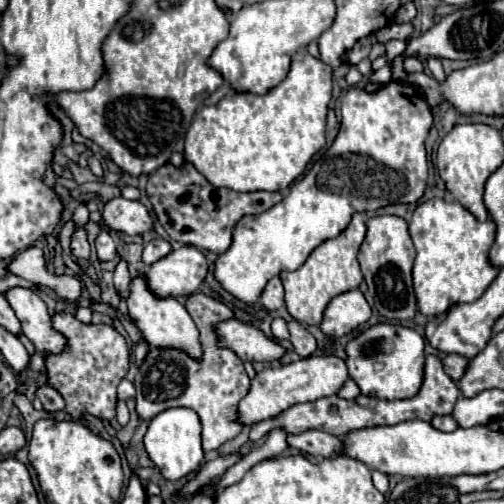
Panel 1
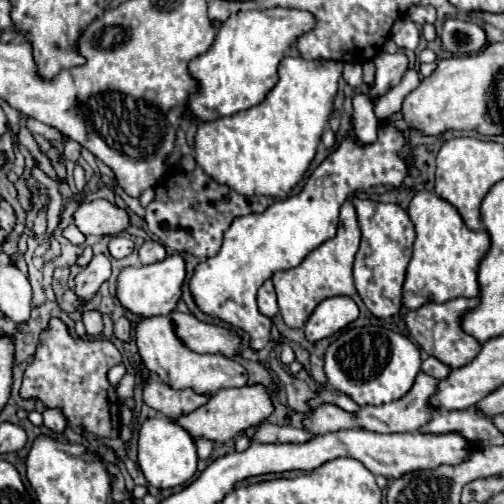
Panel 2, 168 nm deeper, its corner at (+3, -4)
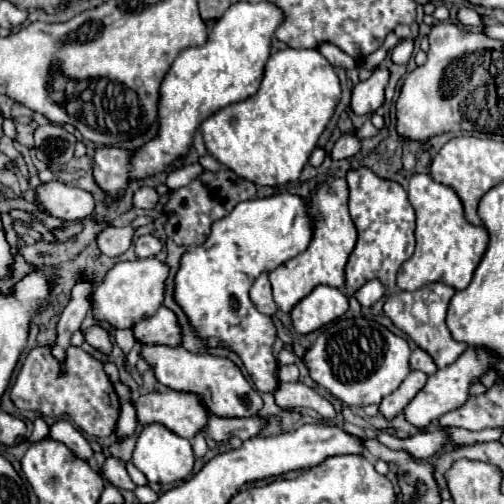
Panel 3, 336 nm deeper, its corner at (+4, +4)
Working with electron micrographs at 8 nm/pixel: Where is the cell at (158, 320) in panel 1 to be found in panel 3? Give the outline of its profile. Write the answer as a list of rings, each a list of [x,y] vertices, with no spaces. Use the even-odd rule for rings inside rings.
[[[143,346],[141,352],[143,360],[149,362],[155,368],[157,380],[177,392],[191,392],[201,398],[201,404],[215,416],[225,418],[251,418],[257,416],[263,408],[261,394],[255,392],[241,370],[227,358],[217,356],[201,356],[191,354],[183,348],[171,348],[171,346]]]

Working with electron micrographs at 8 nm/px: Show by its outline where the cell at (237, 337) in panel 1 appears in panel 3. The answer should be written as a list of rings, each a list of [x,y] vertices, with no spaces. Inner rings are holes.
[[[161,306],[153,316],[139,320],[139,324],[133,326],[133,334],[141,344],[179,346],[181,340],[177,316],[165,306]]]

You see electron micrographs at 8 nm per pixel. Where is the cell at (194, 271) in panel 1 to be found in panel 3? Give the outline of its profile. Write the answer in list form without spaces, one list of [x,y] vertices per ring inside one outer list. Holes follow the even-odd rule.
[[[145,258],[135,262],[115,264],[103,278],[103,282],[89,296],[93,308],[91,314],[97,322],[107,322],[111,328],[131,328],[135,322],[153,316],[163,304],[165,280],[169,276],[169,266],[157,258]]]

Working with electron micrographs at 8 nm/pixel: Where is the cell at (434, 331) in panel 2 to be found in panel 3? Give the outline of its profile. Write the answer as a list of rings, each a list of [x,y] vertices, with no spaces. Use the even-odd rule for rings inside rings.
[[[433,282],[433,284],[427,284],[413,292],[407,292],[407,290],[391,292],[385,296],[385,304],[383,304],[385,316],[391,318],[391,322],[399,330],[403,330],[421,350],[425,350],[433,358],[437,368],[445,368],[445,366],[453,364],[467,348],[467,344],[453,340],[451,332],[445,326],[445,312],[447,312],[447,306],[449,306],[449,300],[453,294],[455,294],[455,290],[451,286]]]

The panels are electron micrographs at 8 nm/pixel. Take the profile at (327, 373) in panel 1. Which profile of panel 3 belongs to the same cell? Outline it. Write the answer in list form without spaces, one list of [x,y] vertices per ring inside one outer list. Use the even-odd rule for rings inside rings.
[[[151,392],[133,400],[137,422],[147,424],[163,424],[177,436],[191,440],[199,434],[209,420],[209,412],[203,408],[201,398],[189,392]]]

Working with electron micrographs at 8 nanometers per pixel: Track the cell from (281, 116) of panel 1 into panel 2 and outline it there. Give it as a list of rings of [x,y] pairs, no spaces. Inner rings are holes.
[[[288,56],[280,62],[278,74],[280,80],[264,102],[232,116],[198,122],[200,126],[194,136],[196,164],[212,180],[244,196],[262,194],[284,200],[302,180],[330,118],[342,62]]]

